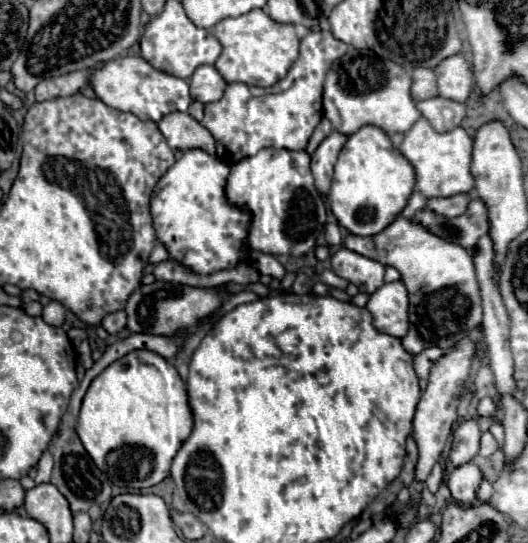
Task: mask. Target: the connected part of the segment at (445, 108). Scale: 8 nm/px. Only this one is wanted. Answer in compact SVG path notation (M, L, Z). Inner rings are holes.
M442 96L416 102L416 106L422 112L422 116L438 132L446 132L446 130L452 130L454 126L460 126L462 120L464 120L464 114L466 114L464 104L448 100L448 98L442 98Z

